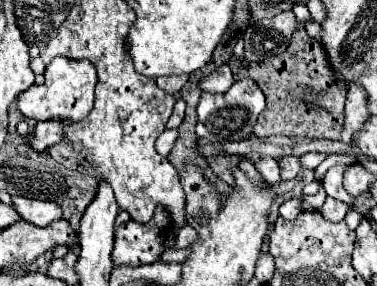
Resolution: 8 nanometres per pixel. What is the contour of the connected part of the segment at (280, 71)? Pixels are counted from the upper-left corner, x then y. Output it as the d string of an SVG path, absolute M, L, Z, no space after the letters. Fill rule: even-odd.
M303 28L295 30L289 48L283 54L271 60L251 62L247 66L247 74L263 90L267 100L263 114L253 126L255 136L267 138L273 134L281 134L281 136L339 140L339 134L343 130L343 106L345 106L347 90L343 90L339 82L335 82L335 74L331 74L331 68L327 66L327 58L323 58L323 48L315 38L307 36ZM303 90L323 90L323 106L327 104L329 110L323 110L323 114L319 114L317 110L307 110L307 106L299 102L299 94L303 94Z

